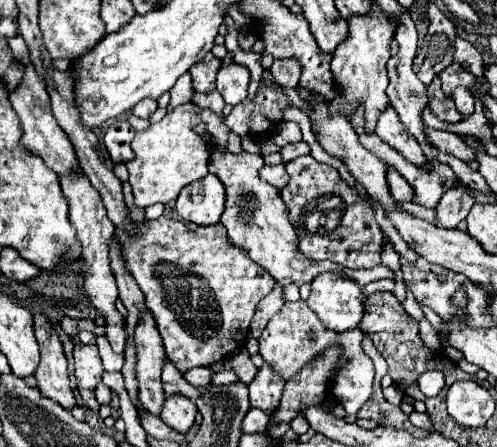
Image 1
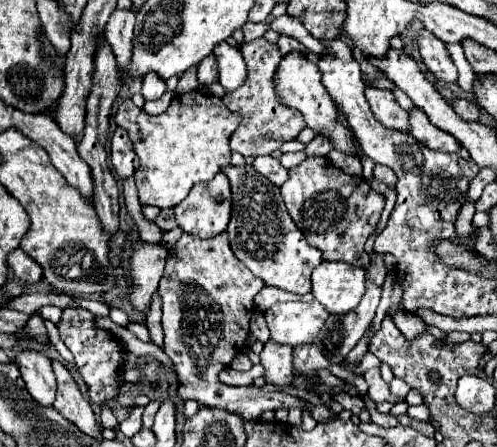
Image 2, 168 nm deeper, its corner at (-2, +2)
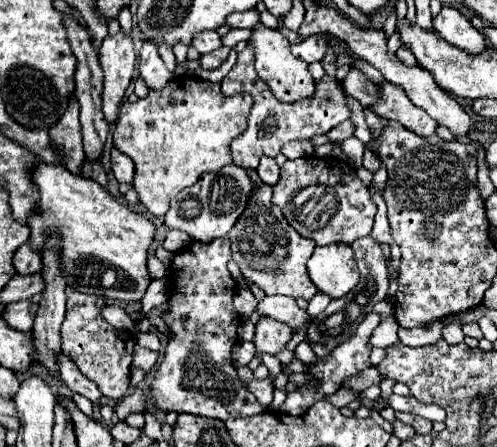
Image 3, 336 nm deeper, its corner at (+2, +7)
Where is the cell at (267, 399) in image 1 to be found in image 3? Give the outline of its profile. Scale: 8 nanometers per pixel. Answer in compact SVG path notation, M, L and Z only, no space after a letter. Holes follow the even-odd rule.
M263 318L255 324L255 348L261 354L271 354L277 356L281 350L287 348L287 342L293 338L293 332L285 326L279 324L277 320Z

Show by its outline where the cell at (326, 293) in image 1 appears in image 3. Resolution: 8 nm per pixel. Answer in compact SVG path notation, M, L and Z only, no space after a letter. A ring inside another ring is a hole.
M345 244L317 246L307 262L307 270L317 290L331 298L343 298L359 280L353 250Z

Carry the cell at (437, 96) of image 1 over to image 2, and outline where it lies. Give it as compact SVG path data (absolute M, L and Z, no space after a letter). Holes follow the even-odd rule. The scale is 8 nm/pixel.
M457 99L457 101L453 103L453 109L455 109L457 115L459 115L461 119L465 119L465 121L477 121L479 115L481 115L479 107L477 107L475 103L467 101L467 99Z

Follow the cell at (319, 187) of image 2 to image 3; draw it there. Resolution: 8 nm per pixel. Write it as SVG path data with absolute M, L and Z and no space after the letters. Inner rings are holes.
M305 156L299 162L285 162L285 166L281 168L281 180L273 186L273 202L281 206L287 222L295 230L303 238L311 238L317 246L353 244L353 240L371 232L373 218L377 212L369 188L357 178L357 172L349 162L319 160L313 156ZM307 186L315 186L313 196L301 208L295 208L295 194Z

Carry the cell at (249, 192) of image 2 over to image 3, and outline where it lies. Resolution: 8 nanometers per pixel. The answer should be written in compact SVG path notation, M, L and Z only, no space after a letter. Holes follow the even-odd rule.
M261 182L253 186L245 212L237 218L237 224L229 232L233 260L241 268L243 276L257 284L265 294L283 294L291 298L301 296L311 300L313 294L317 294L317 288L311 282L305 264L311 258L315 244L313 240L299 236L295 228L287 224L281 208L277 208L277 204L273 206L271 198L273 188L269 184Z

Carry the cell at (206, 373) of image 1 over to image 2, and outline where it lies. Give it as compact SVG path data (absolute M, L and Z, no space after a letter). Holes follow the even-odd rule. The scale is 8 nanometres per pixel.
M253 365L253 369L247 371L247 373L233 371L233 369L225 369L225 373L221 373L221 379L229 385L253 385L253 381L257 377L263 377L263 367L261 365Z

